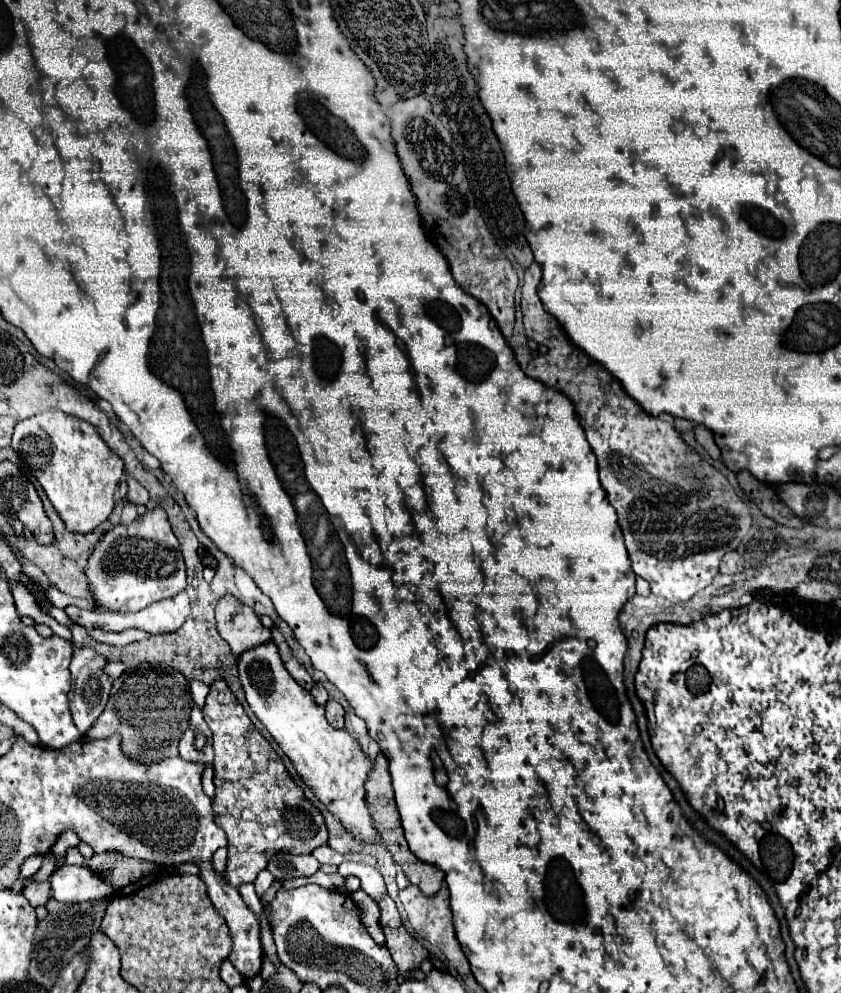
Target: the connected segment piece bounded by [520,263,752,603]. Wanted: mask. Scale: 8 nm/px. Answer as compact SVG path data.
M532 263L526 269L520 307L524 315L526 335L534 339L536 343L546 345L548 353L540 355L538 359L532 359L528 363L526 375L532 379L540 379L542 383L546 383L548 387L554 387L556 391L564 393L572 401L576 415L584 427L586 439L594 455L598 457L600 483L608 493L610 505L618 513L618 525L624 533L624 543L626 543L634 573L638 577L644 577L650 583L654 595L660 595L668 599L670 603L684 603L692 599L694 593L698 593L700 589L712 583L724 553L736 549L740 541L744 539L744 535L750 531L752 517L750 517L748 505L736 495L734 487L718 469L714 469L708 461L696 455L680 439L680 435L674 431L672 415L662 413L654 417L646 413L632 397L626 395L622 385L600 363L590 359L574 343L568 341L558 321L544 311L542 301L536 295L540 275L542 275L542 269L538 263Z

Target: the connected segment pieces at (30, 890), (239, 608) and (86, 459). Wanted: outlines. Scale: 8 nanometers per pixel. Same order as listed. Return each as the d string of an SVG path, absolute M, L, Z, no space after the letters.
M30 881L30 885L26 885L22 893L32 907L46 905L46 901L50 899L50 881Z
M224 595L218 599L216 623L220 637L228 641L236 657L246 649L262 645L270 639L270 629L266 629L260 617L234 595Z
M44 411L16 423L12 447L14 451L20 451L26 467L44 487L48 499L64 519L66 529L90 533L108 519L114 509L114 493L124 473L124 463L102 441L94 425L62 411Z

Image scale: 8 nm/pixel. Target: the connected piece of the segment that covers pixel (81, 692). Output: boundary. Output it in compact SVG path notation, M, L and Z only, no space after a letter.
M80 647L74 649L74 657L70 663L70 673L72 673L72 689L70 689L70 711L72 711L72 719L76 723L76 727L80 729L80 733L86 733L92 723L102 715L110 689L112 689L112 679L110 675L104 671L104 667L108 665L108 659L100 653L96 653L92 647Z

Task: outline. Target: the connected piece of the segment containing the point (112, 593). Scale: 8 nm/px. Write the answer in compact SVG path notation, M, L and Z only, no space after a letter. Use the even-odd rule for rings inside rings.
M156 507L146 511L130 525L118 525L108 531L88 559L86 577L94 603L104 611L140 611L160 599L174 597L186 589L186 565L180 543L172 533L166 511Z

